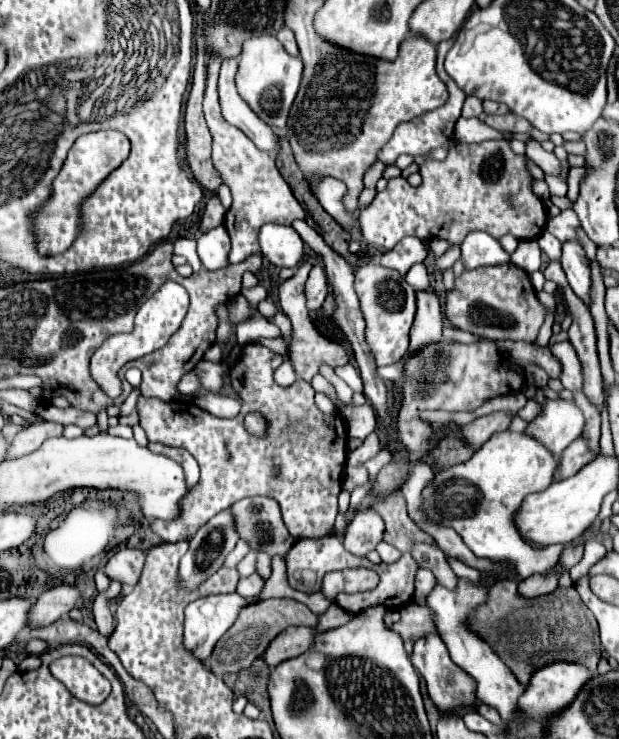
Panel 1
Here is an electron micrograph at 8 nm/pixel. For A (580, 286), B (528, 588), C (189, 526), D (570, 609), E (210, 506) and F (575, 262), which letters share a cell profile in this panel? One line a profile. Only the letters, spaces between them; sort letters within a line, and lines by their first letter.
A F
B
C E
D

